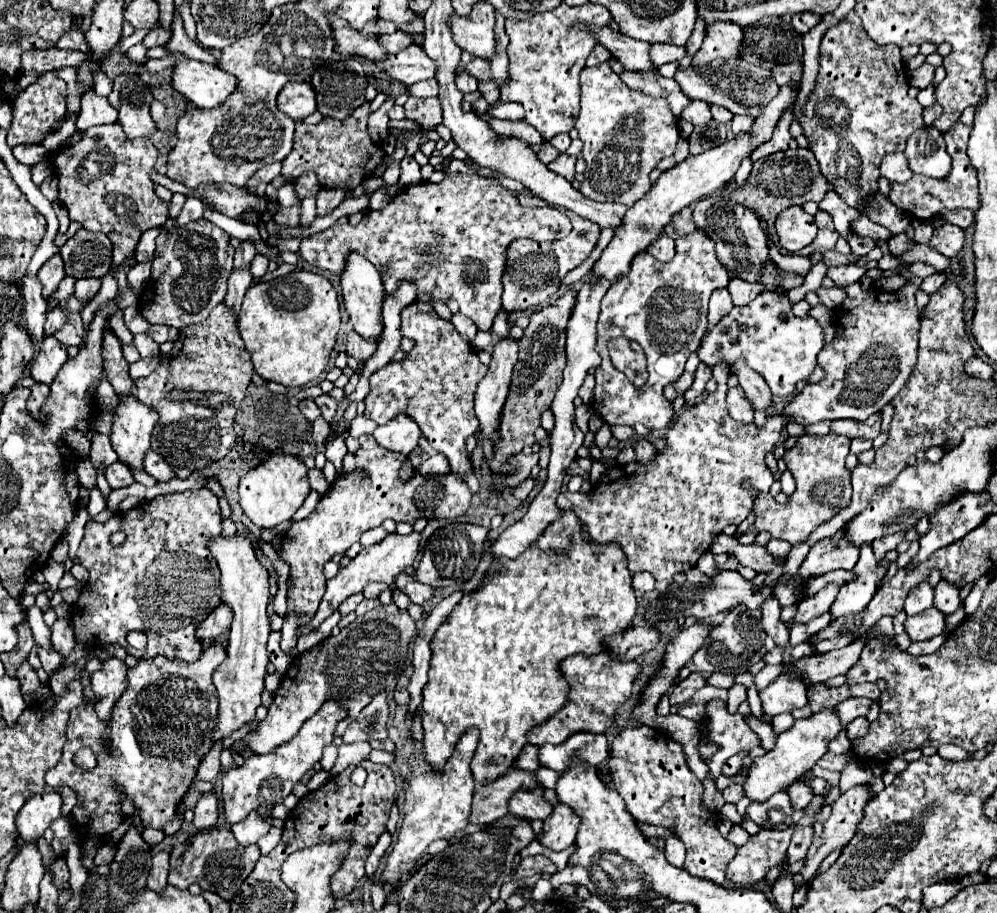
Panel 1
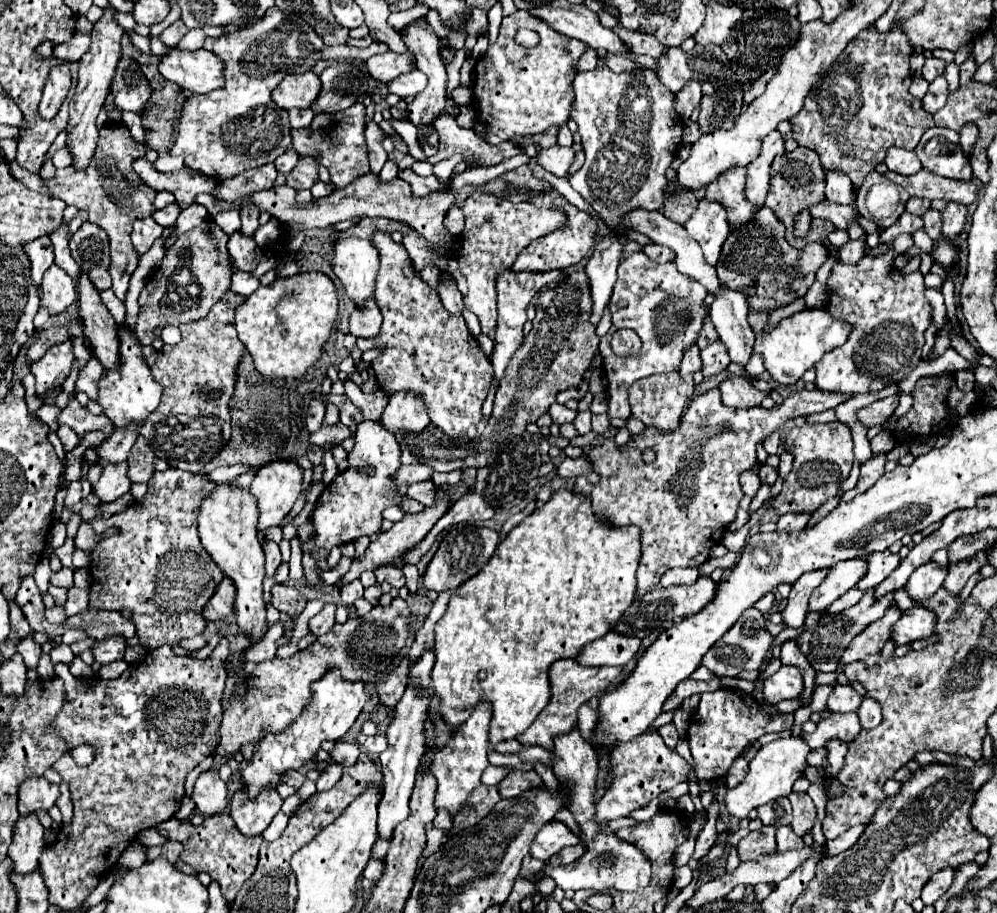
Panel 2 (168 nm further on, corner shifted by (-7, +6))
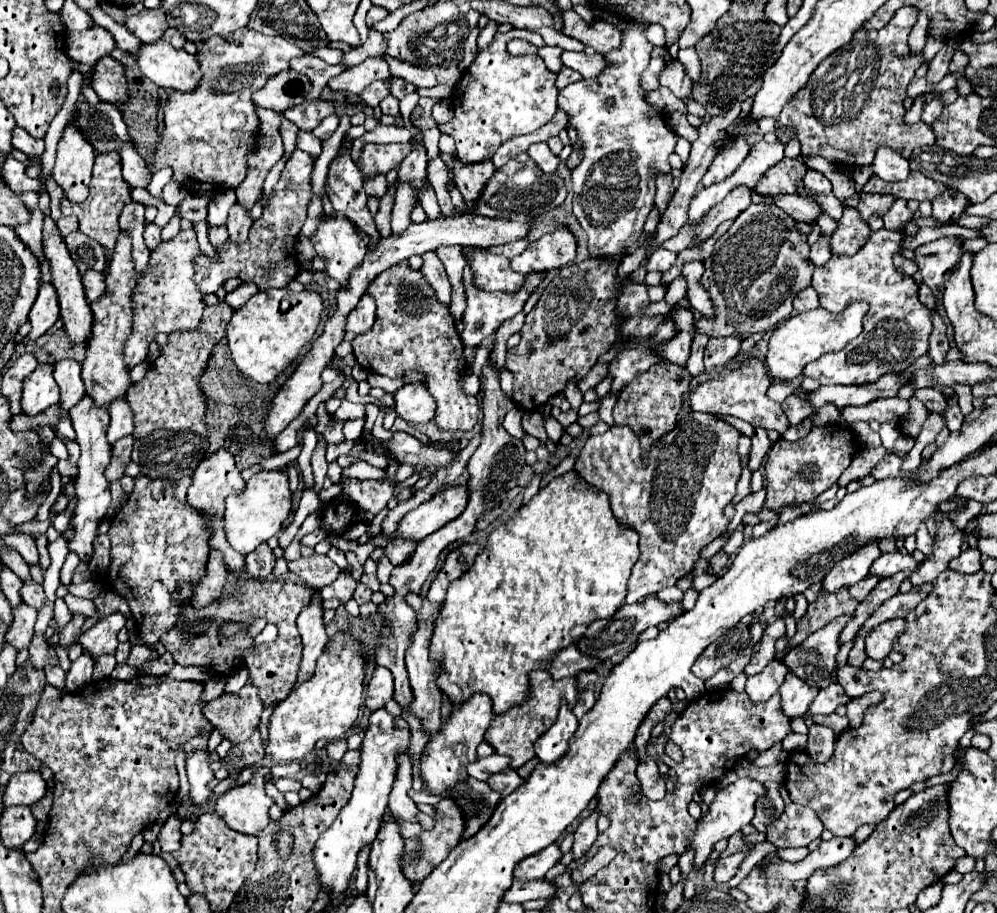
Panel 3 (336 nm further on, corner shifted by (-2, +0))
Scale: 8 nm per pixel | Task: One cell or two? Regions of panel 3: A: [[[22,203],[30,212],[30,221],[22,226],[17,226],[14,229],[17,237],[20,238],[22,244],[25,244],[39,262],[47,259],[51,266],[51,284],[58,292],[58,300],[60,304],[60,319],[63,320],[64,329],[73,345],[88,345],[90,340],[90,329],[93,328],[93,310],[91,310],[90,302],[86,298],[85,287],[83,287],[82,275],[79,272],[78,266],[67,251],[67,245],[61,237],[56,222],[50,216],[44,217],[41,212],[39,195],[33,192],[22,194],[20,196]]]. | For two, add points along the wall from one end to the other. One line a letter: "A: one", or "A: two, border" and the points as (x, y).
A: two, border (44, 217), (42, 241), (45, 258)

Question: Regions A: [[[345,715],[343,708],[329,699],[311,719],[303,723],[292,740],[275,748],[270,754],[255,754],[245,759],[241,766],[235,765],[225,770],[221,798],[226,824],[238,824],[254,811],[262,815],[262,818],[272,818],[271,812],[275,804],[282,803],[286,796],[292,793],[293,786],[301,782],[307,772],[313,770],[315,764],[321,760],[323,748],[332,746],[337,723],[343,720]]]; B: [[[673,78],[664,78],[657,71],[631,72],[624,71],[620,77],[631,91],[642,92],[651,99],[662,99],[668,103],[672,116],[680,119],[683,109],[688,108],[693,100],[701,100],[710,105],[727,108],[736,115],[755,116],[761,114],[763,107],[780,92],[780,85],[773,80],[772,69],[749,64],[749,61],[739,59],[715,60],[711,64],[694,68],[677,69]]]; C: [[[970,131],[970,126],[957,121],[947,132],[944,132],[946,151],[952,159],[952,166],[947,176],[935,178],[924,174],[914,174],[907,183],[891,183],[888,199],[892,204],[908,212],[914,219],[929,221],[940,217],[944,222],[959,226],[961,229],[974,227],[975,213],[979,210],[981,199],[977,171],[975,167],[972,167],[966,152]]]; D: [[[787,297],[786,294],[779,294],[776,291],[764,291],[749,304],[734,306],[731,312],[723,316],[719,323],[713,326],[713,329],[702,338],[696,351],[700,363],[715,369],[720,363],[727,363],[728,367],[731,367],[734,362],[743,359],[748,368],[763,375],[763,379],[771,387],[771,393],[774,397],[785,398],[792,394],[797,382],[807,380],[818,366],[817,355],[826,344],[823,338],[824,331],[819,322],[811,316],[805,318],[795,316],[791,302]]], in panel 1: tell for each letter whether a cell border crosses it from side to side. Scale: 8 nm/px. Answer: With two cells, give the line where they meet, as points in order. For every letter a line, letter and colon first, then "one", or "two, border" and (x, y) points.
A: one
B: two, border (674, 77), (674, 80), (692, 100)
C: two, border (974, 213), (970, 209), (960, 208), (958, 210), (946, 210), (940, 217)
D: one

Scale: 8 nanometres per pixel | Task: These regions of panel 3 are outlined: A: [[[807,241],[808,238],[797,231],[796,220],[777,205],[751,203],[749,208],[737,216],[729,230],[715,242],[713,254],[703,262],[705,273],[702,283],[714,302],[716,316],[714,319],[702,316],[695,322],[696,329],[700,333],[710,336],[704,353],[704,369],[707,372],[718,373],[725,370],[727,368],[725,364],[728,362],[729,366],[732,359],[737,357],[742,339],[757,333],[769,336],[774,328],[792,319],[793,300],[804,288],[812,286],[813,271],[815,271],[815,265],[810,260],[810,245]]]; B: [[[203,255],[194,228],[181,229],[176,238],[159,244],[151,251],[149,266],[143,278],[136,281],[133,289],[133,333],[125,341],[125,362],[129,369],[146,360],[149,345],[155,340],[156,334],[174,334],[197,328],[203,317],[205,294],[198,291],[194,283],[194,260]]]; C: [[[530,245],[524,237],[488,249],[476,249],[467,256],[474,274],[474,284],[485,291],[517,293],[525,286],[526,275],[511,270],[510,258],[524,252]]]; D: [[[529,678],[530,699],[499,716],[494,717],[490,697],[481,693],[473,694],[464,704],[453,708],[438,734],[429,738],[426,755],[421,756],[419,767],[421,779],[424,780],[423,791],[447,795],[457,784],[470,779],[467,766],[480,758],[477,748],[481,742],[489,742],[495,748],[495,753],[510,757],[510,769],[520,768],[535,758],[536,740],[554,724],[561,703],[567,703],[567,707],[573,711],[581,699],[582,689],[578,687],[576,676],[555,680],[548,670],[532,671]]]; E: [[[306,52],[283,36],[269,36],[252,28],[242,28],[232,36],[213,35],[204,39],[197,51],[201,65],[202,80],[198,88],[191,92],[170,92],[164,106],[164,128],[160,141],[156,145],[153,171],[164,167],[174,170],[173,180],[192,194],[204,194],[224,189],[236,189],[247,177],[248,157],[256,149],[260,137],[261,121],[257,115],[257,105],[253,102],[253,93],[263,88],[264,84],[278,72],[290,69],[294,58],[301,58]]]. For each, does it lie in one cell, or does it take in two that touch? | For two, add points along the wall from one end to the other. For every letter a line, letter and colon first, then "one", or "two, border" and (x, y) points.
A: two, border (710, 337), (736, 335), (741, 339)
B: one
C: two, border (483, 251), (505, 255), (509, 258)
D: two, border (494, 717), (484, 733), (484, 741)
E: one

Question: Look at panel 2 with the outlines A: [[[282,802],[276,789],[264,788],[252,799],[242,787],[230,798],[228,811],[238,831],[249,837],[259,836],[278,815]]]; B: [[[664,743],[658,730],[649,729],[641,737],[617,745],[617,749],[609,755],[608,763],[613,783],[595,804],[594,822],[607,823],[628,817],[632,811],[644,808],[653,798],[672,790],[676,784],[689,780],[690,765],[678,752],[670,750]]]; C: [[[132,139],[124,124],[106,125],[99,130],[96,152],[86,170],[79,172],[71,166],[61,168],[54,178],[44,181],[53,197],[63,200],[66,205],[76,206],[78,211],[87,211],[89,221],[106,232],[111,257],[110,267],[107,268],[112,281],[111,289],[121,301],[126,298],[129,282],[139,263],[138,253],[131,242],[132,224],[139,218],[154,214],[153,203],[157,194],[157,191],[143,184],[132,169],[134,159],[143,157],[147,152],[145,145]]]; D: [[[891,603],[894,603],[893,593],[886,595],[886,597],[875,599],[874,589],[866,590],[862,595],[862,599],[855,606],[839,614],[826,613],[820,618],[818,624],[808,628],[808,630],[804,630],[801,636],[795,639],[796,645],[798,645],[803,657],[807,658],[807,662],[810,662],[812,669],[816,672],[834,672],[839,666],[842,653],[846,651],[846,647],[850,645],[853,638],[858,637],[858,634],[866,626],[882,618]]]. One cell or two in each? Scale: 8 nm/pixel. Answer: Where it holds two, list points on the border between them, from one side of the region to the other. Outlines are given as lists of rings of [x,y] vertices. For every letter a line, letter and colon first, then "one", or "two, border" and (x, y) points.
A: one
B: one
C: one
D: one

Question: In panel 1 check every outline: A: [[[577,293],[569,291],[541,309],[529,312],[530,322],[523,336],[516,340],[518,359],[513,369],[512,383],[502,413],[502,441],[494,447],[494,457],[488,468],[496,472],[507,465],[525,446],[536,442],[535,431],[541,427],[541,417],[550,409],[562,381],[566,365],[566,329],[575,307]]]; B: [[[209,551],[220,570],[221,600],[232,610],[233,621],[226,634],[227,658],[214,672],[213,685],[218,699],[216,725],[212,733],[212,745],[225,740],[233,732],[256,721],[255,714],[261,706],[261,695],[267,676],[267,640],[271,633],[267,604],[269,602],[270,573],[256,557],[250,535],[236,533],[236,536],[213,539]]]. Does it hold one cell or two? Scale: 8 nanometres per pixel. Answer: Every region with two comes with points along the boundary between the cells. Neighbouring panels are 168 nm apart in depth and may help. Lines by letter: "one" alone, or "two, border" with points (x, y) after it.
A: one
B: one

